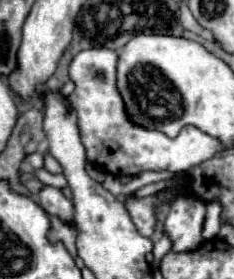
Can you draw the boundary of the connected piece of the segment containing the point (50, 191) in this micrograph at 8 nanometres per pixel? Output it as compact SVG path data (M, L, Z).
M45 186L39 196L37 196L41 208L49 214L49 216L57 216L61 222L71 222L73 220L73 204L71 200L67 200L59 188L53 186Z

